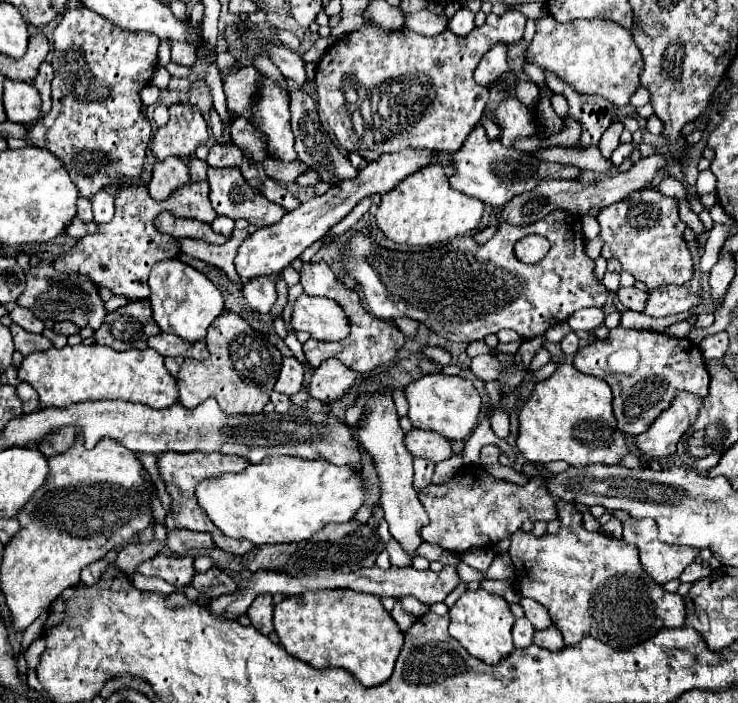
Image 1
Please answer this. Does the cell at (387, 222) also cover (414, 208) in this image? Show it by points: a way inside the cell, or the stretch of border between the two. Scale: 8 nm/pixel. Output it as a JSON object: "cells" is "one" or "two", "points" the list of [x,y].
{"cells":"one","points":[[400,216]]}

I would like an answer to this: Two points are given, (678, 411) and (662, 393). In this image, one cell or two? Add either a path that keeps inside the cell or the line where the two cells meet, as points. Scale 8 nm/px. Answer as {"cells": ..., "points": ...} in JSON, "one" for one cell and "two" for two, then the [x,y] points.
{"cells":"two","points":[[636,437],[652,426],[658,415],[670,406],[670,403],[680,391],[687,391],[705,398]]}

